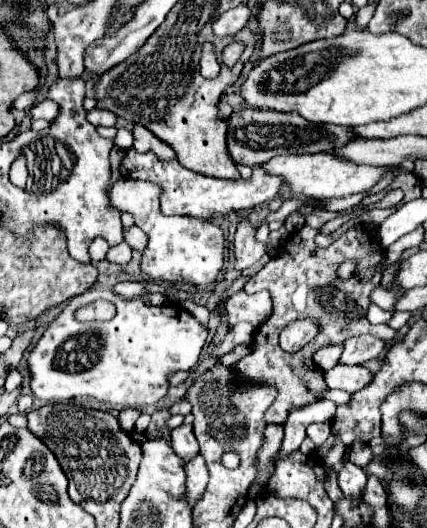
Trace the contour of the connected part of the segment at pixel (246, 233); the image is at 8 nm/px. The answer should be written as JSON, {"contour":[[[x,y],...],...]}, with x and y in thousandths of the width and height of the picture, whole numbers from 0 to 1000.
{"contour":[[[569,413],[555,424],[555,439],[550,439],[550,492],[555,492],[555,508],[574,511],[583,504],[593,504],[611,485],[625,479],[623,464],[602,458],[597,451],[602,428],[583,420],[583,413]]]}

